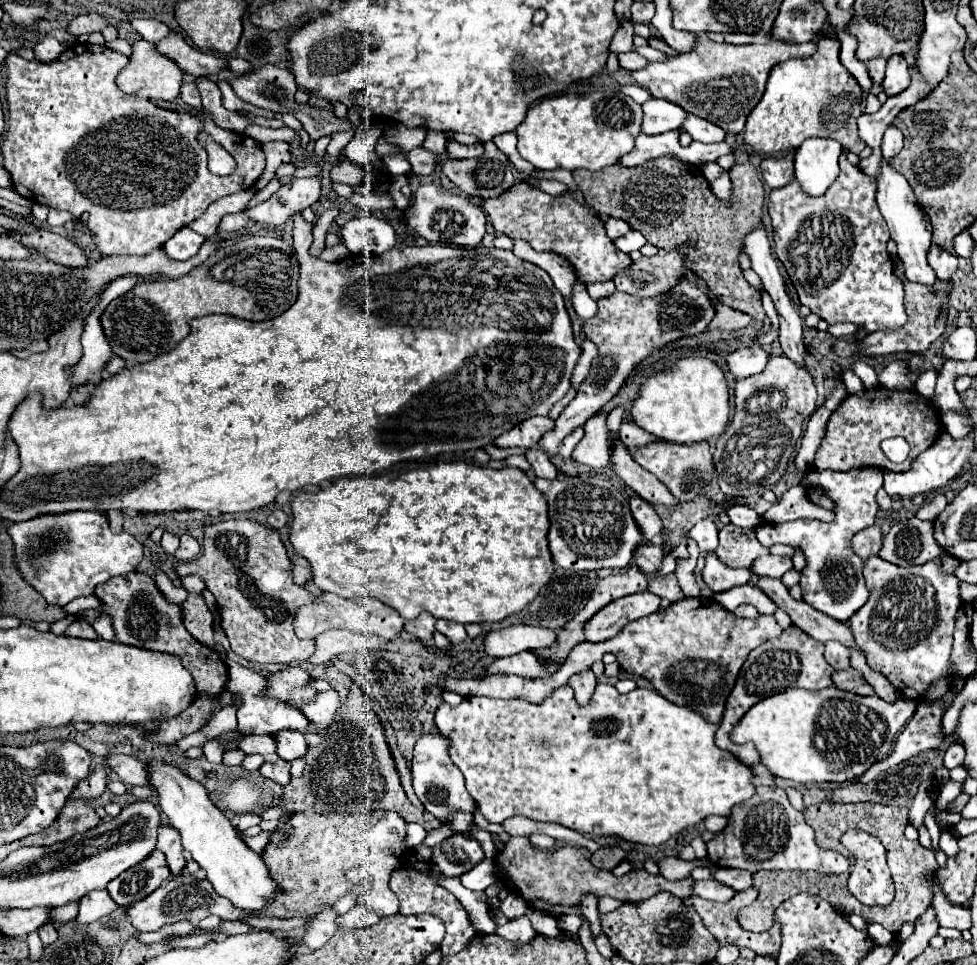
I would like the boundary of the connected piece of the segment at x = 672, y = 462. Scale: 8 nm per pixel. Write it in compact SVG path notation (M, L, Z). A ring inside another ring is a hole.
M705 441L695 443L695 445L651 443L651 445L645 445L645 447L637 447L631 455L635 457L635 461L641 467L651 471L671 491L671 495L679 503L687 503L687 501L697 499L701 495L703 485L713 479L713 459L711 459L709 445Z

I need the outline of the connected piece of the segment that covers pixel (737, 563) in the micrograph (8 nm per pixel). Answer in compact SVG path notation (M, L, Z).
M733 525L719 529L719 547L715 549L715 555L719 555L719 561L723 561L727 567L751 567L757 557L767 553L769 549L757 541L753 529Z

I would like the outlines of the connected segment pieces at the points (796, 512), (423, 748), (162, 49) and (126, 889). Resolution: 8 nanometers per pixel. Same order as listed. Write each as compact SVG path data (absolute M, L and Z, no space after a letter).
M801 485L797 487L791 487L783 497L781 501L773 503L763 519L768 523L783 523L787 521L793 521L793 519L821 519L821 521L831 521L831 513L825 511L823 507L817 507L817 505L811 505L807 501L807 495L803 491Z
M429 733L423 735L413 751L413 761L411 761L411 773L413 773L413 789L423 803L425 811L429 811L439 823L447 823L451 819L453 811L465 811L465 813L475 813L475 801L471 799L469 791L465 789L463 773L453 765L453 761L447 755L449 741L439 735L439 733Z
M171 31L167 37L157 41L155 49L159 55L165 55L171 61L175 61L191 77L203 77L203 75L215 77L227 65L225 57L207 53L207 51L199 51L199 49L187 45L185 39L181 37L181 33L177 33L177 31Z
M155 849L145 861L137 863L135 867L121 873L115 881L111 881L111 885L107 885L107 891L117 905L127 907L127 905L147 897L151 891L155 891L167 879L169 879L167 861L165 861L163 853L159 849Z

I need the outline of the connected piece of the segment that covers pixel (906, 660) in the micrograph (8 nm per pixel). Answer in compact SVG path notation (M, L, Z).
M869 557L865 561L863 575L871 595L869 601L849 619L849 627L855 635L855 641L867 653L867 663L871 669L883 673L905 697L921 699L927 693L929 685L935 679L943 677L949 667L955 613L961 607L957 587L959 579L955 575L941 571L941 557L935 557L925 565L909 565L909 567L887 563L881 557Z

